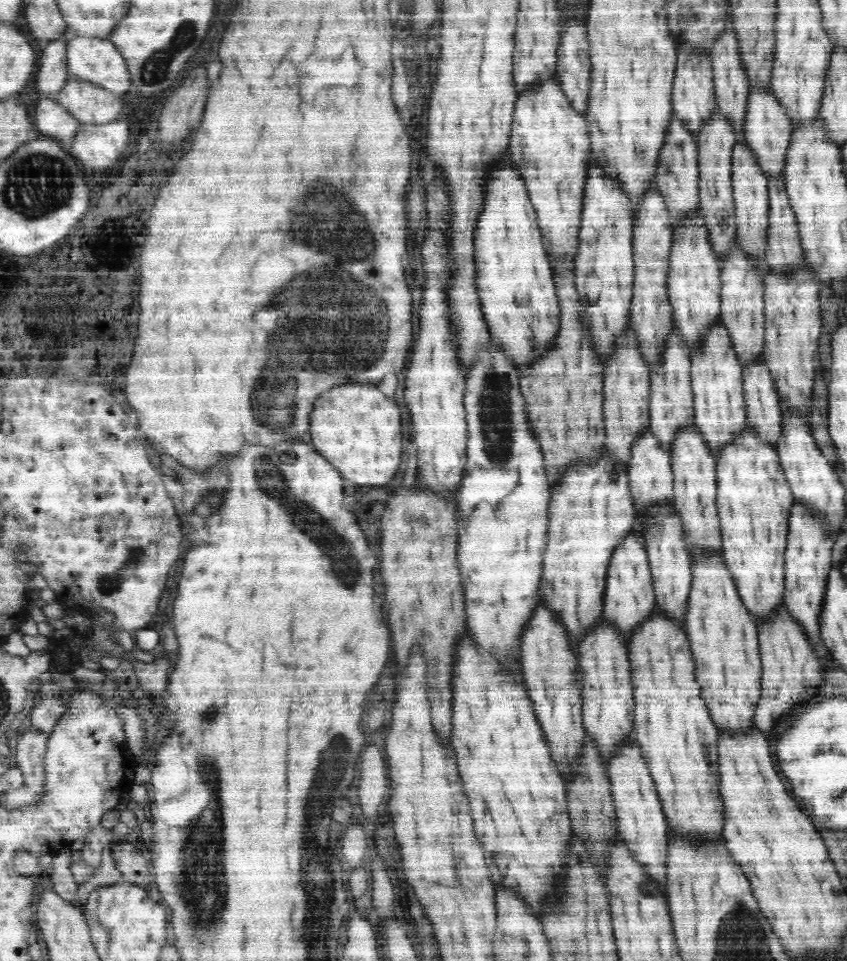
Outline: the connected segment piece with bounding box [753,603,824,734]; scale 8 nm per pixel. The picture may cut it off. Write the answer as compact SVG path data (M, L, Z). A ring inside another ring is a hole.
M785 603L777 608L778 612L769 620L769 623L757 623L757 637L761 652L761 699L758 701L754 715L754 724L762 734L776 731L774 724L778 718L790 712L818 692L818 686L823 684L822 666L819 666L818 655L814 654L814 647L806 633L790 616Z

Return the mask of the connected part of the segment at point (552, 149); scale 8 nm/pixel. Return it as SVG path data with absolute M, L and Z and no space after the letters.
M556 77L523 93L517 96L513 114L510 162L526 183L553 274L556 271L560 274L561 264L574 262L577 255L585 182L592 158L589 124L585 115L578 114L571 106Z

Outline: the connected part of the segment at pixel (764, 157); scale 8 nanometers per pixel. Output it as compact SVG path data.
M752 87L749 92L749 105L746 107L744 124L745 142L754 153L754 158L758 161L758 166L762 168L765 177L783 177L786 151L794 131L792 122L772 91L754 90Z

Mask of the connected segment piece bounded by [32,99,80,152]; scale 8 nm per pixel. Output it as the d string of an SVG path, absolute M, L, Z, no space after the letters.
M54 99L40 100L34 118L32 118L35 130L42 132L44 136L54 138L62 148L69 152L74 142L74 136L80 128L80 122L75 119L58 101Z

